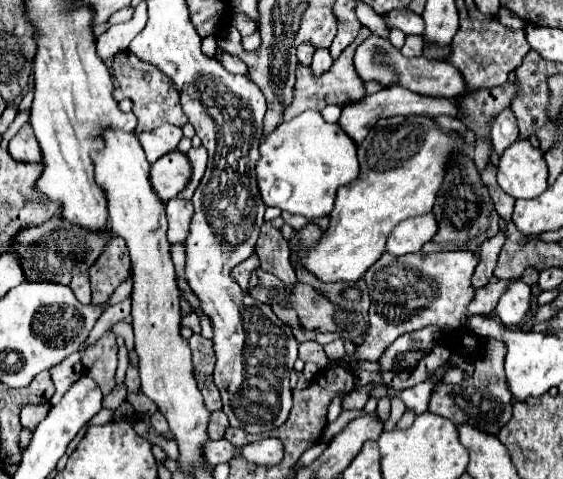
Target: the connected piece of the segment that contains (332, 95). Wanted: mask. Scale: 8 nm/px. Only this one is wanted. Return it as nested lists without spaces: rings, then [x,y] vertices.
[[[362,26],[355,40],[341,52],[341,56],[337,60],[333,60],[333,66],[327,72],[323,72],[321,76],[315,76],[311,66],[297,64],[297,82],[295,82],[295,88],[293,88],[295,90],[293,92],[293,102],[283,110],[283,120],[291,120],[305,110],[323,110],[327,104],[345,106],[349,102],[361,100],[365,96],[365,86],[353,70],[353,50],[370,34],[371,31],[366,26]]]

